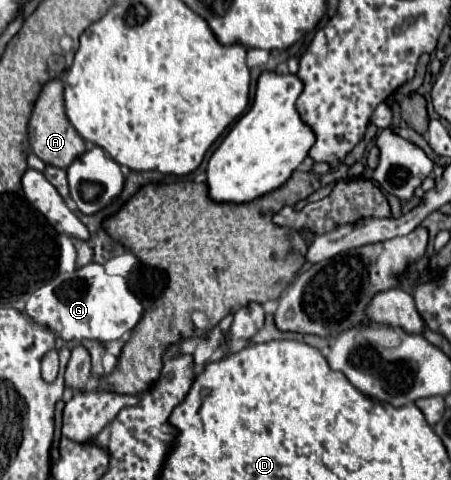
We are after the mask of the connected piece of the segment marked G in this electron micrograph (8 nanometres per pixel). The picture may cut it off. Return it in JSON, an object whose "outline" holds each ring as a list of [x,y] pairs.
{"outline":[[[87,264],[69,274],[59,274],[45,286],[37,288],[25,302],[25,314],[41,328],[51,330],[65,342],[117,340],[131,332],[141,318],[141,302],[129,292],[125,278],[105,274],[101,264]]]}

